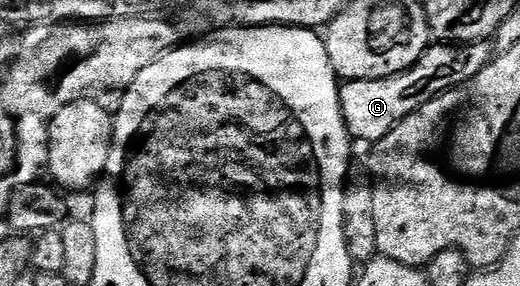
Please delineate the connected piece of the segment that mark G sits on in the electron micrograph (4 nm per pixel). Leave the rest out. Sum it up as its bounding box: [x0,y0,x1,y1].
[340,43,494,142]

